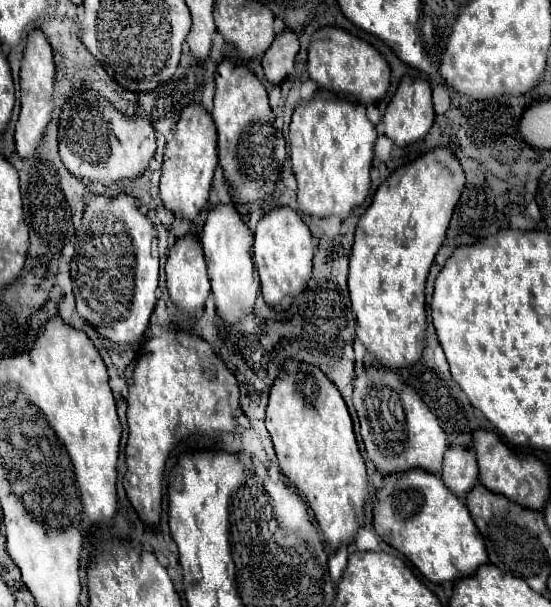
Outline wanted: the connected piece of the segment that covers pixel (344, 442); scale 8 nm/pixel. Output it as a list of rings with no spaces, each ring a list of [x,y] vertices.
[[[287,360],[283,364],[279,378],[271,388],[265,424],[273,438],[275,454],[283,476],[299,490],[299,494],[307,500],[307,504],[315,512],[315,520],[325,536],[325,542],[329,544],[329,550],[337,552],[341,546],[351,546],[357,530],[361,528],[365,502],[369,498],[369,486],[367,486],[365,462],[359,454],[357,440],[353,434],[353,422],[339,390],[315,366]]]

